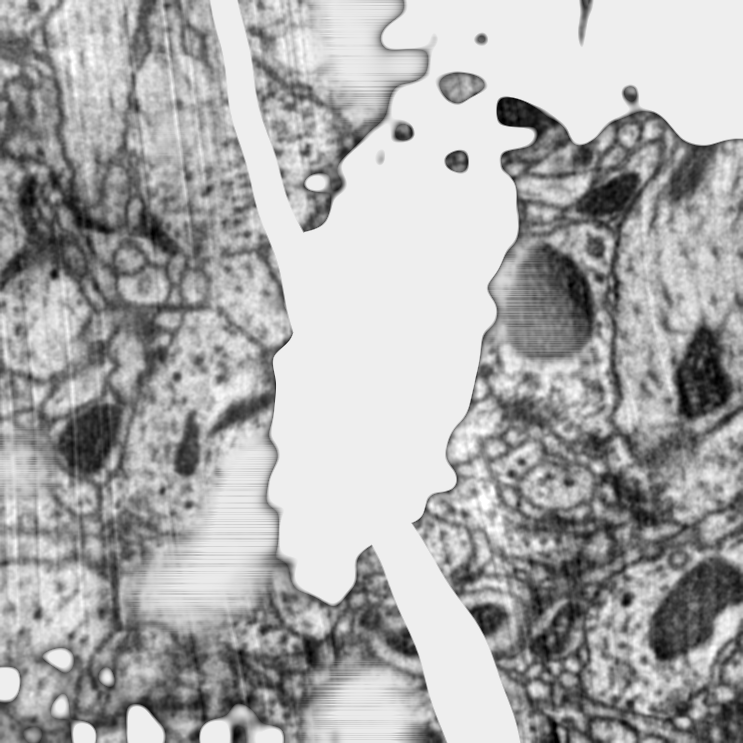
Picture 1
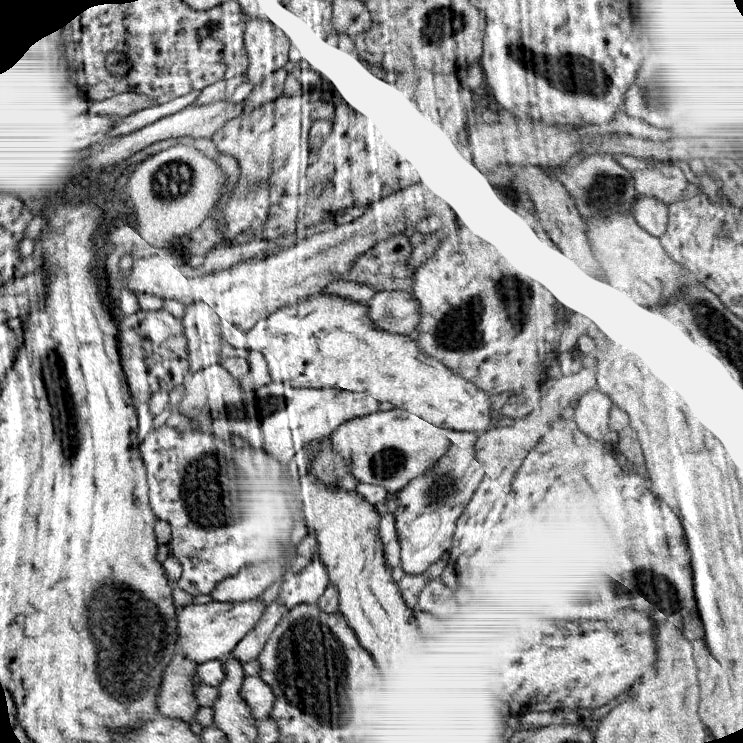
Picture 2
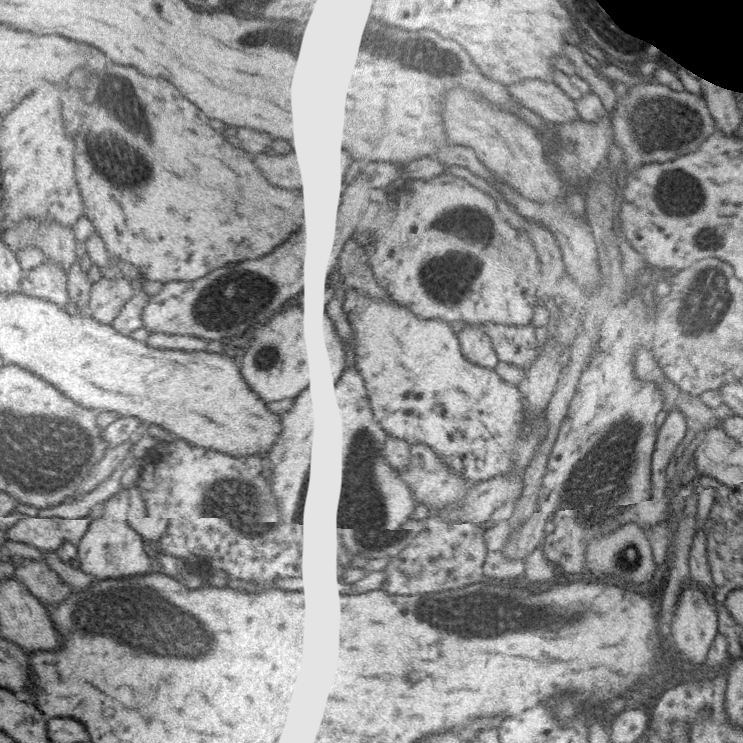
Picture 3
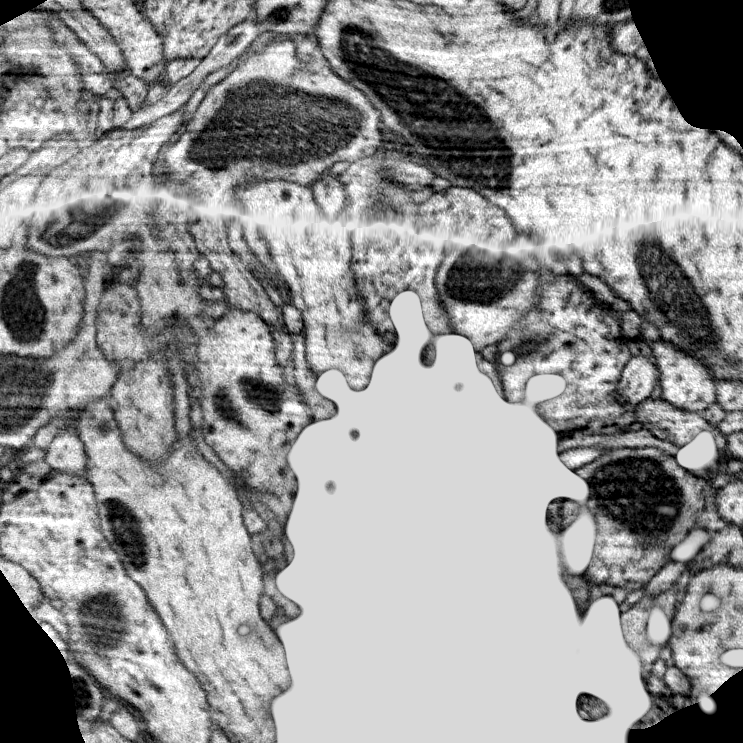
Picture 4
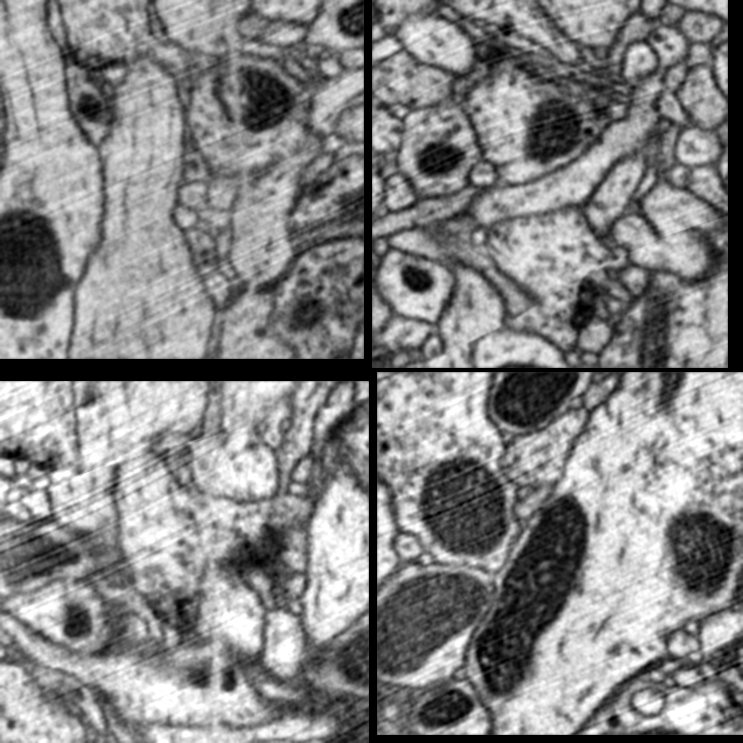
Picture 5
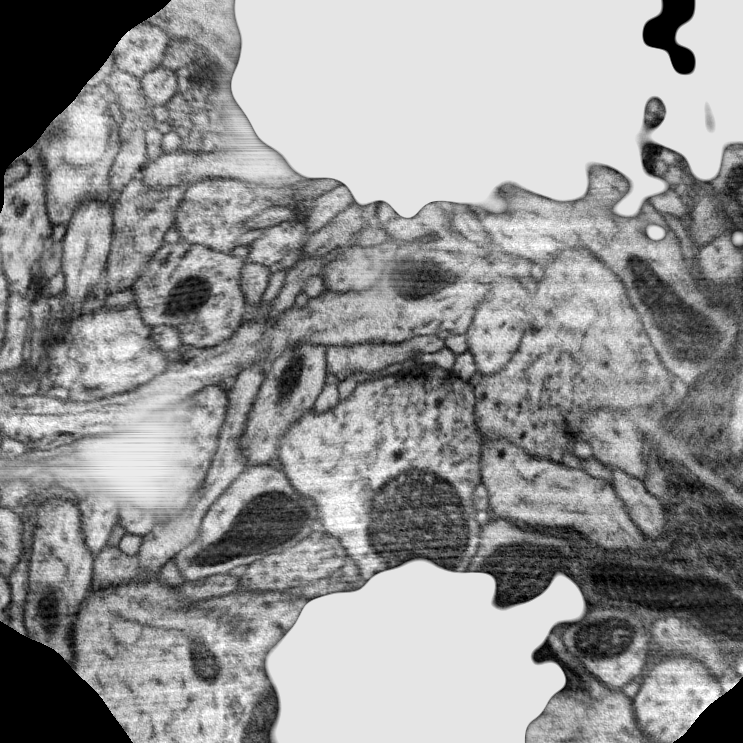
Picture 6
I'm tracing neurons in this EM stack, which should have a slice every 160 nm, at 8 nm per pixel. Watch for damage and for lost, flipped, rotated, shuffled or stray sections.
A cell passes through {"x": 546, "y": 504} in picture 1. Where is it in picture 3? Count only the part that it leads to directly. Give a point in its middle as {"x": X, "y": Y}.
{"x": 449, "y": 555}

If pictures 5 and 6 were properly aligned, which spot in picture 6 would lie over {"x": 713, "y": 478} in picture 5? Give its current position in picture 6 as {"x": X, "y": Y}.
{"x": 217, "y": 719}

